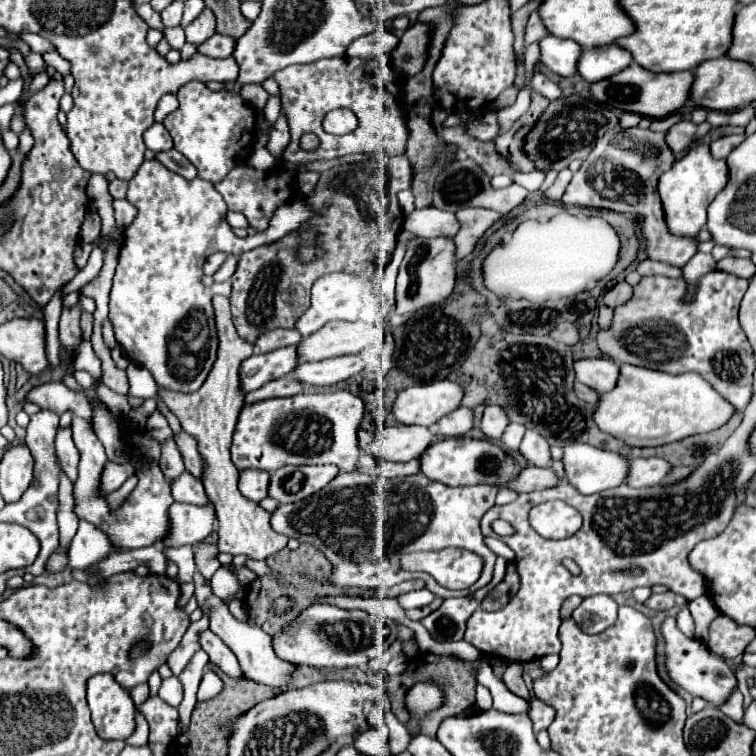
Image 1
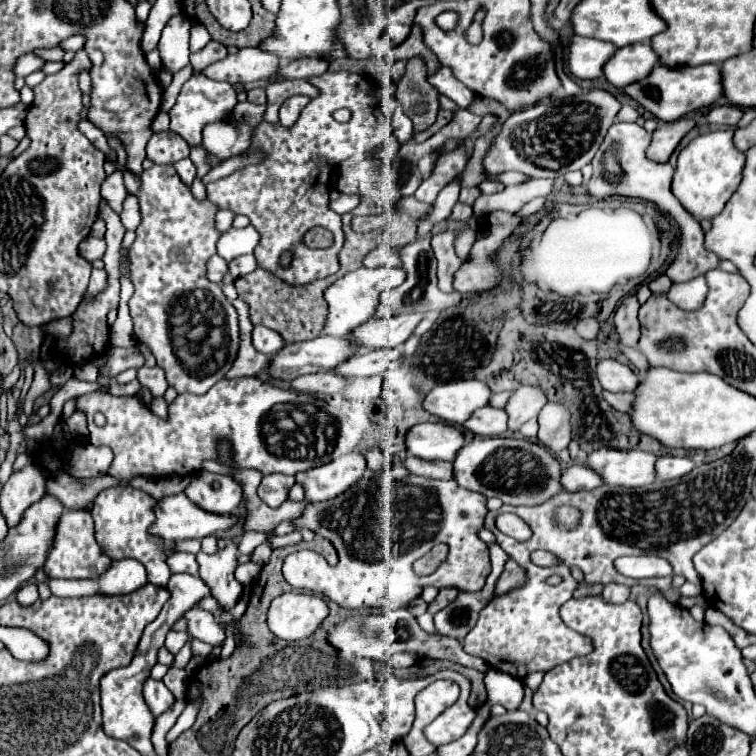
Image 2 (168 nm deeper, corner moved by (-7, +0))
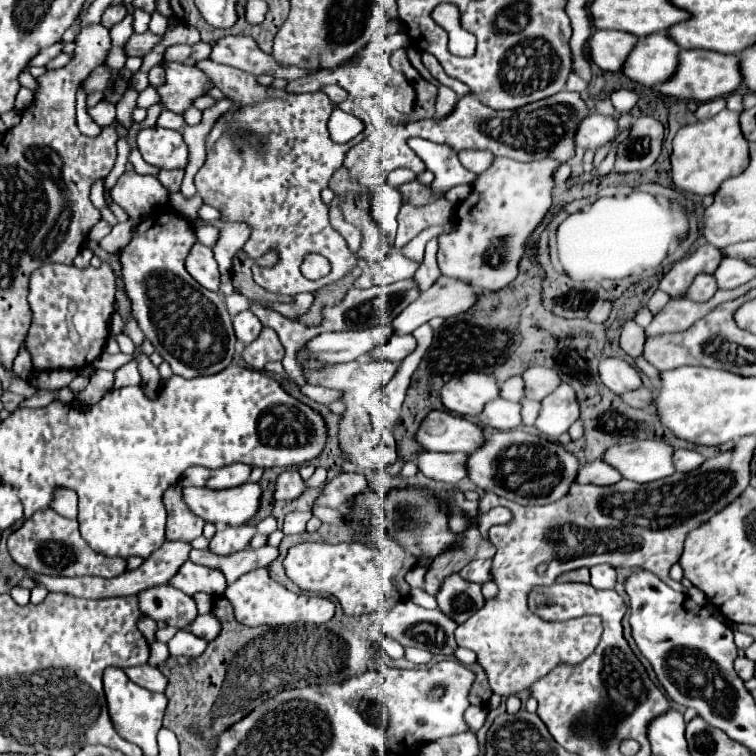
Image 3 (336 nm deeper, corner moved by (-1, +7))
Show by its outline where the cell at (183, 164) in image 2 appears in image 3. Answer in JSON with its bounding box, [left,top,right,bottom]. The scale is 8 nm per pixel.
[157,170,183,192]

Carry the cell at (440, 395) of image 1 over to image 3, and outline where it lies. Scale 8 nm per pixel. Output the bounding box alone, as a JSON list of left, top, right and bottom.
[441,374,499,418]

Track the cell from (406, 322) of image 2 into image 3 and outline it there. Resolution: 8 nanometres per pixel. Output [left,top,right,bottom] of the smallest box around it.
[393,276,475,334]

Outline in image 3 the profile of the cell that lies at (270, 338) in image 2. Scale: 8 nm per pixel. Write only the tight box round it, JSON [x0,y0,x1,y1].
[233,310,263,344]

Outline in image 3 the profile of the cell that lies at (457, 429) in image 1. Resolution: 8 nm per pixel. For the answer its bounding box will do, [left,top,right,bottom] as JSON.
[477,398,521,430]

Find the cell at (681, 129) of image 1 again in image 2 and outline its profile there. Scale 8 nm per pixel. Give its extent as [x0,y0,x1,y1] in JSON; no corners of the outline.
[647,119,695,163]

